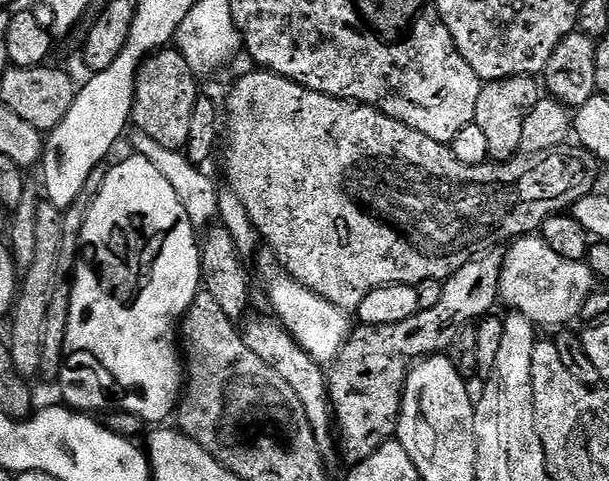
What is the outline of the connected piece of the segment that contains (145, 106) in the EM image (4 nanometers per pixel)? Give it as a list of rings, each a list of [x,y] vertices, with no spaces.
[[[162,49],[149,54],[136,77],[135,100],[130,118],[134,130],[153,137],[166,149],[182,152],[189,141],[193,105],[201,97],[198,81],[197,74],[178,49]]]

